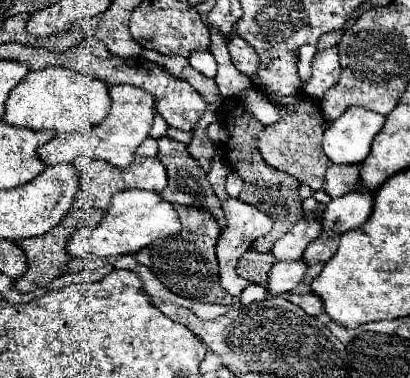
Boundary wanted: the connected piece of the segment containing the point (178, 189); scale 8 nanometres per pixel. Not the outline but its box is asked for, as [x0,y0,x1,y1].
[158,137,224,227]

